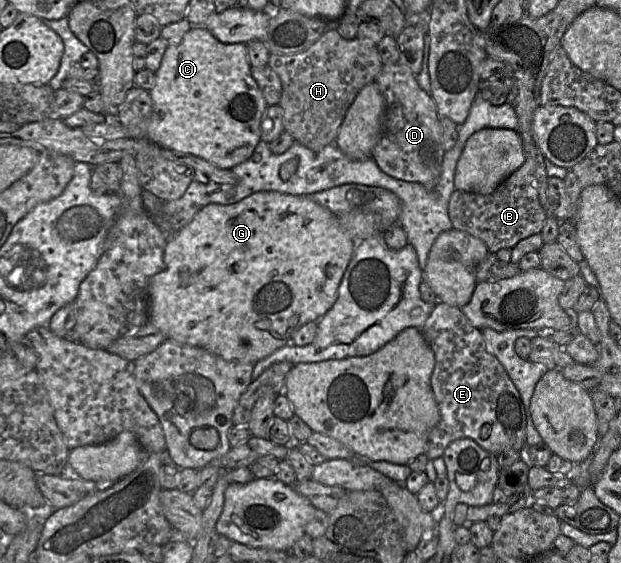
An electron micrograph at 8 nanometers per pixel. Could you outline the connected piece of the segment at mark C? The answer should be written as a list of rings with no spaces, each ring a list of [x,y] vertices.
[[[193,25],[178,45],[168,45],[155,73],[156,83],[150,96],[153,111],[147,138],[172,151],[198,156],[221,169],[232,169],[248,160],[260,138],[260,125],[268,104],[251,75],[245,43],[220,42],[205,25]]]

